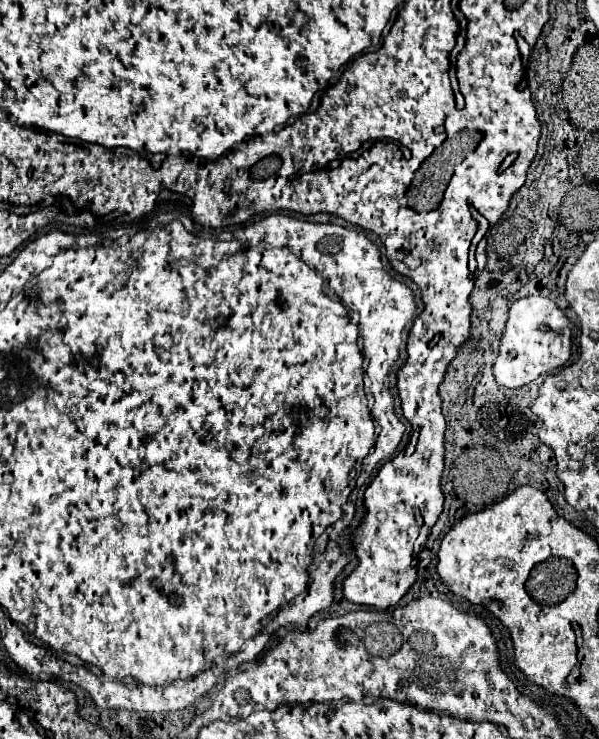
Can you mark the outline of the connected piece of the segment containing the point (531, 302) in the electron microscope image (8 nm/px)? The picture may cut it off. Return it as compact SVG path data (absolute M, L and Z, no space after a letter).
M523 297L509 309L509 319L501 337L499 355L493 363L495 379L501 387L519 389L543 373L561 367L571 355L571 329L563 311L547 297Z

